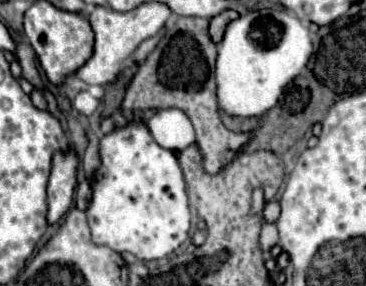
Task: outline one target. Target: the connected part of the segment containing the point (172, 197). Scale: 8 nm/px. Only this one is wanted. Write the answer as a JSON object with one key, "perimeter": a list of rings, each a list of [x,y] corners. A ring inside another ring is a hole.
{"perimeter":[[[131,122],[101,136],[101,166],[91,178],[93,198],[87,208],[91,238],[95,244],[107,244],[115,252],[131,252],[139,260],[159,260],[177,250],[189,238],[189,204],[183,174],[175,152],[161,148],[143,122]]]}

